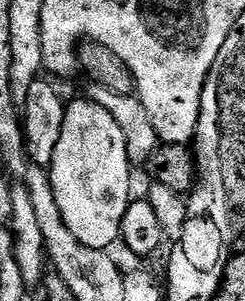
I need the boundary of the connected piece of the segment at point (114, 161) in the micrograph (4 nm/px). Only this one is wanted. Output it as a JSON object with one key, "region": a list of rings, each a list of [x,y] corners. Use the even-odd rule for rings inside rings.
{"region":[[[88,98],[73,101],[70,99],[66,103],[63,134],[59,134],[59,146],[55,146],[55,155],[47,171],[60,214],[71,234],[75,235],[79,242],[90,246],[91,249],[107,250],[116,242],[121,232],[121,240],[125,243],[126,250],[133,256],[149,256],[152,252],[160,250],[165,240],[163,226],[159,226],[155,210],[151,210],[148,199],[141,198],[127,209],[131,196],[133,168],[128,160],[125,136],[121,127],[103,106]]]}

